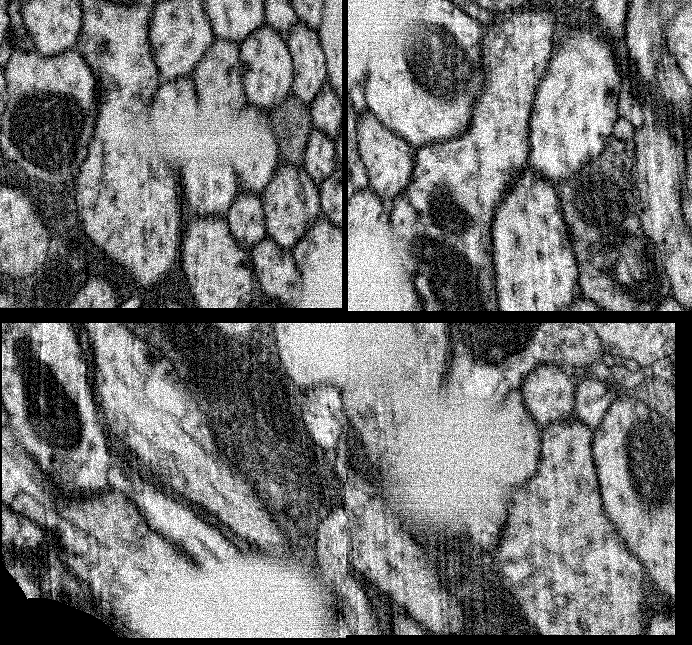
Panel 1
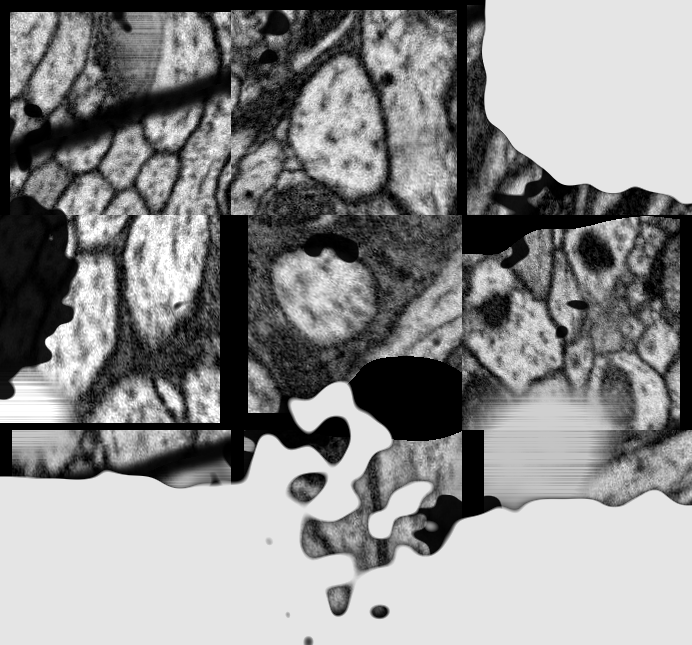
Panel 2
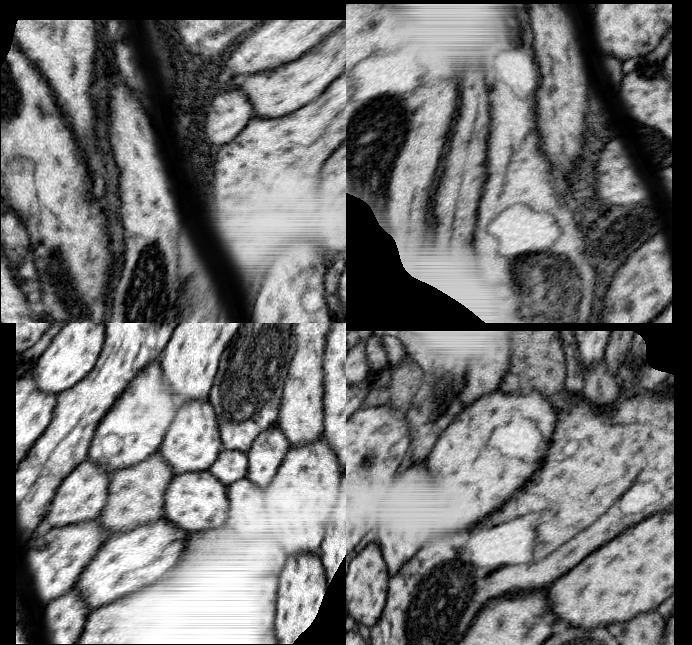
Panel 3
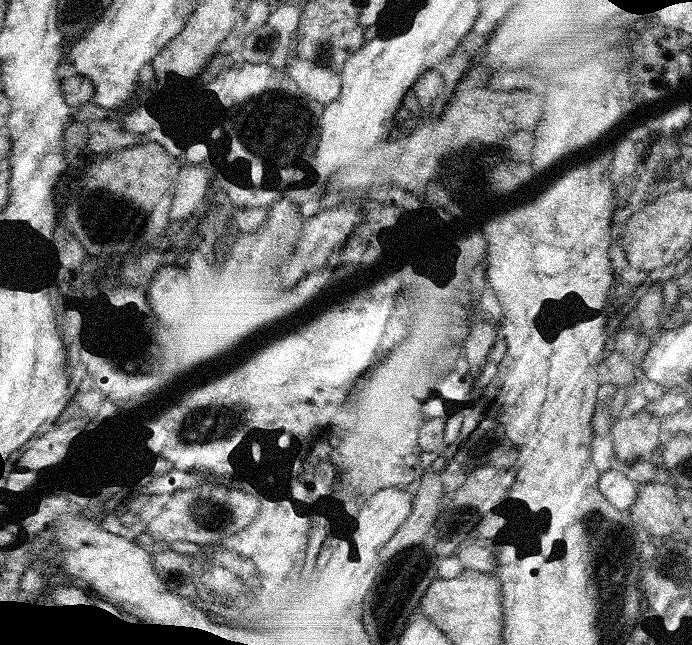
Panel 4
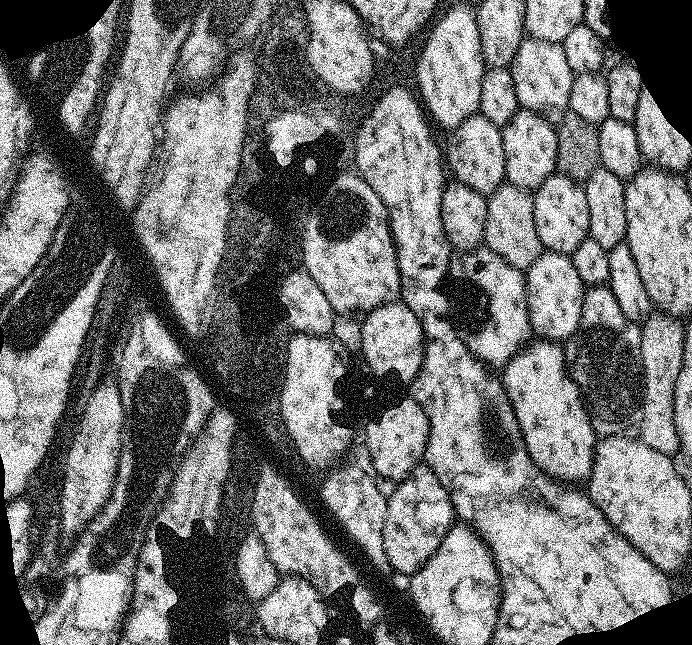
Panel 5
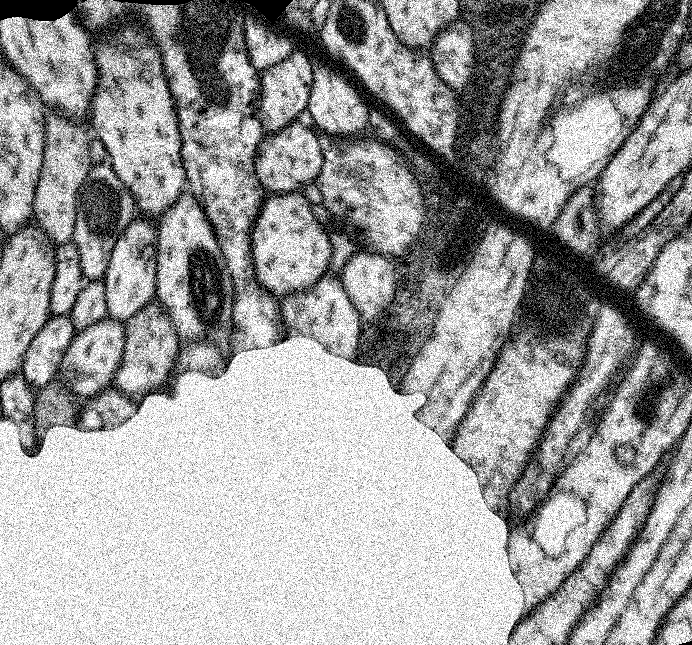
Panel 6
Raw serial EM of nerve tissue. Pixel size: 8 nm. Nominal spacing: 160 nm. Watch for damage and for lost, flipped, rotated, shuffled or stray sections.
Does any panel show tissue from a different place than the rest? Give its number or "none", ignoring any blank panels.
4

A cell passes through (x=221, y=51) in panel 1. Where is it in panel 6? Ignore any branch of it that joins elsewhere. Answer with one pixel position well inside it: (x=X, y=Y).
(x=150, y=346)

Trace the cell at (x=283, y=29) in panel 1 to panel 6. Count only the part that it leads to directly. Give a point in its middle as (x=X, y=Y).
(x=88, y=309)

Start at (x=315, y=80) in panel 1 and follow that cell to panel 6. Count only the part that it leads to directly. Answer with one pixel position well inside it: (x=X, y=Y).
(x=46, y=349)

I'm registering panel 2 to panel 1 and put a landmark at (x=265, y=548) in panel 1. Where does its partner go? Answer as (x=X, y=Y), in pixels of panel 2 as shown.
(x=459, y=319)

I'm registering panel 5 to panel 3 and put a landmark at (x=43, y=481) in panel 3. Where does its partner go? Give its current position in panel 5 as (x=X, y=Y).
(x=428, y=203)

